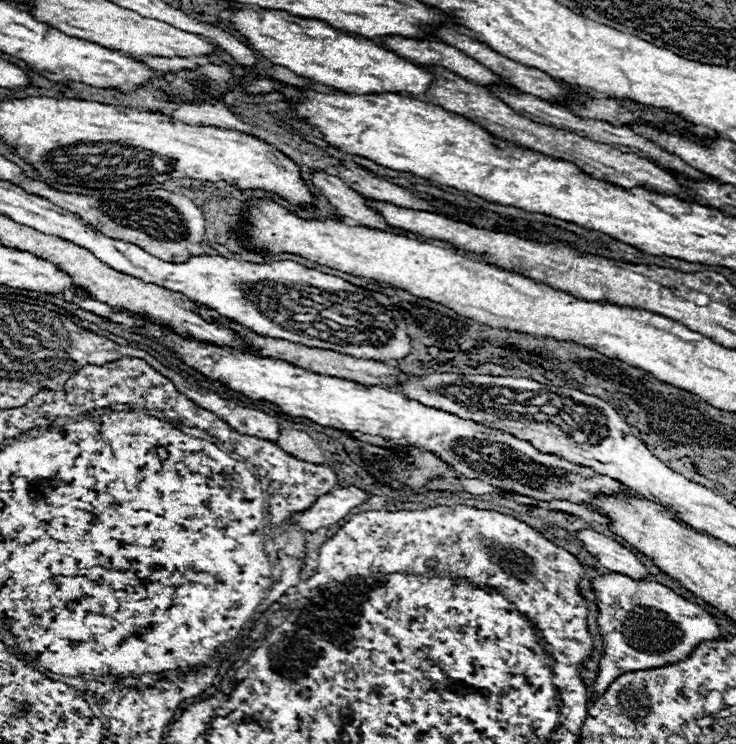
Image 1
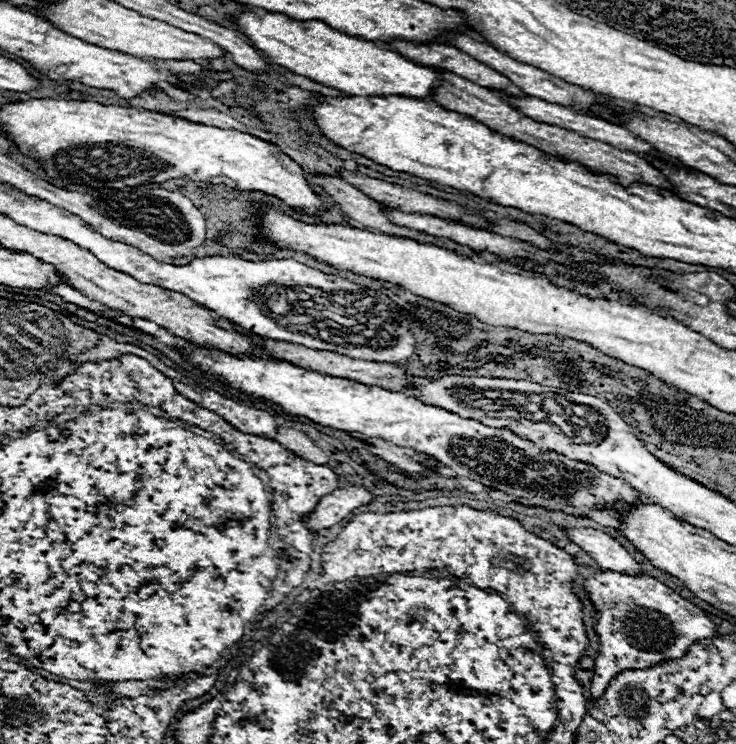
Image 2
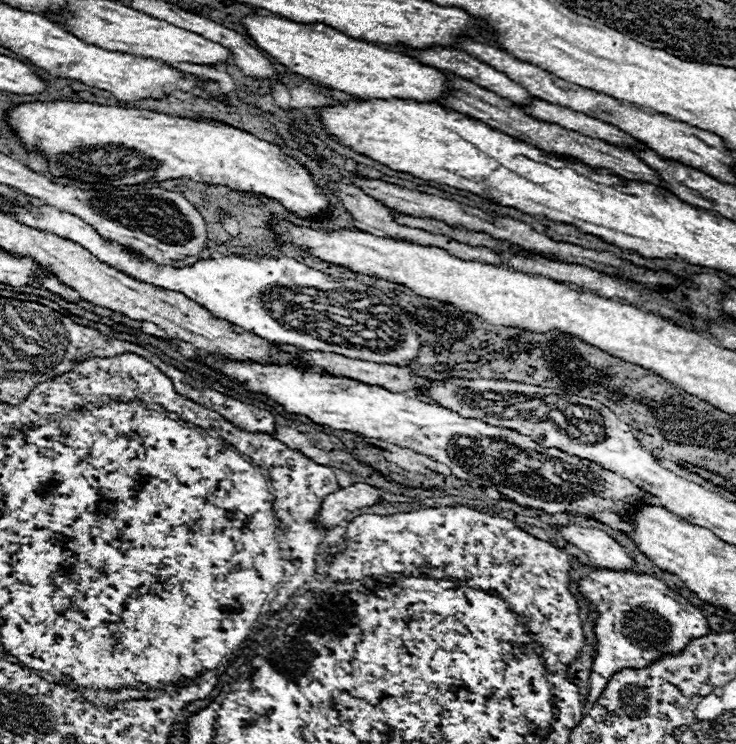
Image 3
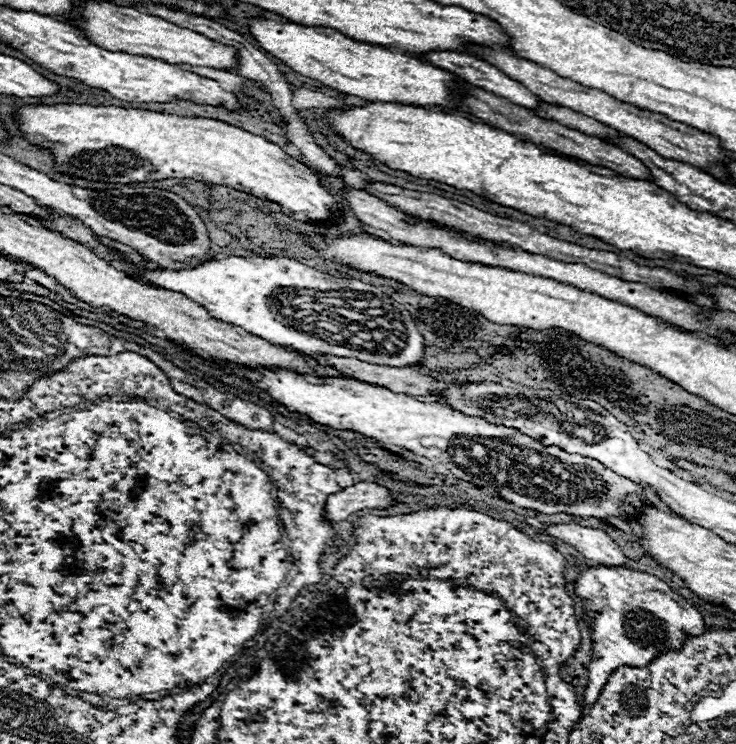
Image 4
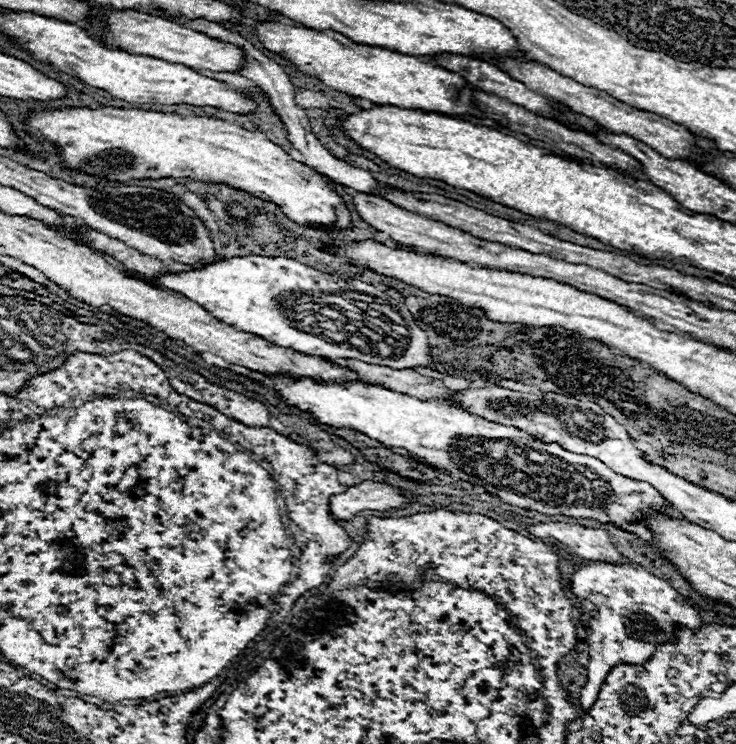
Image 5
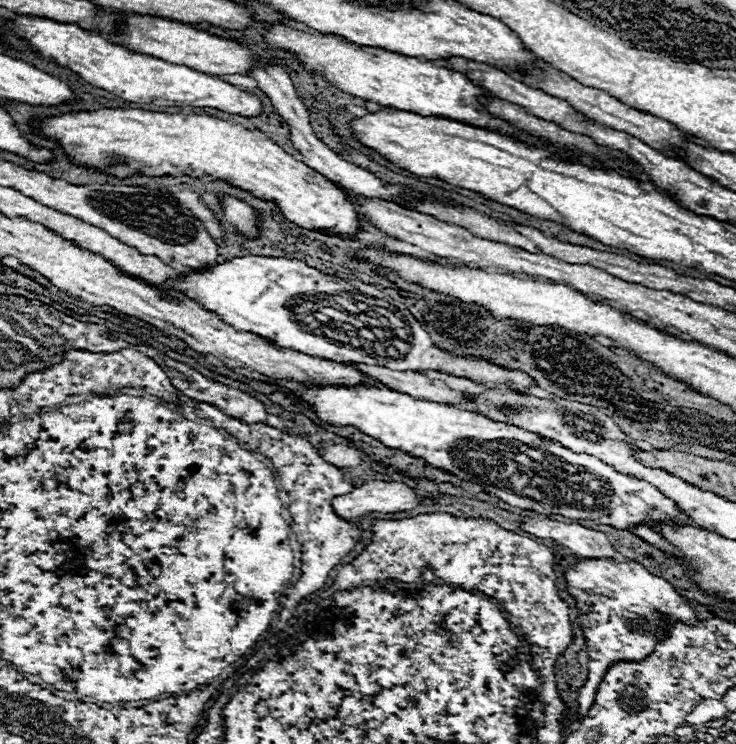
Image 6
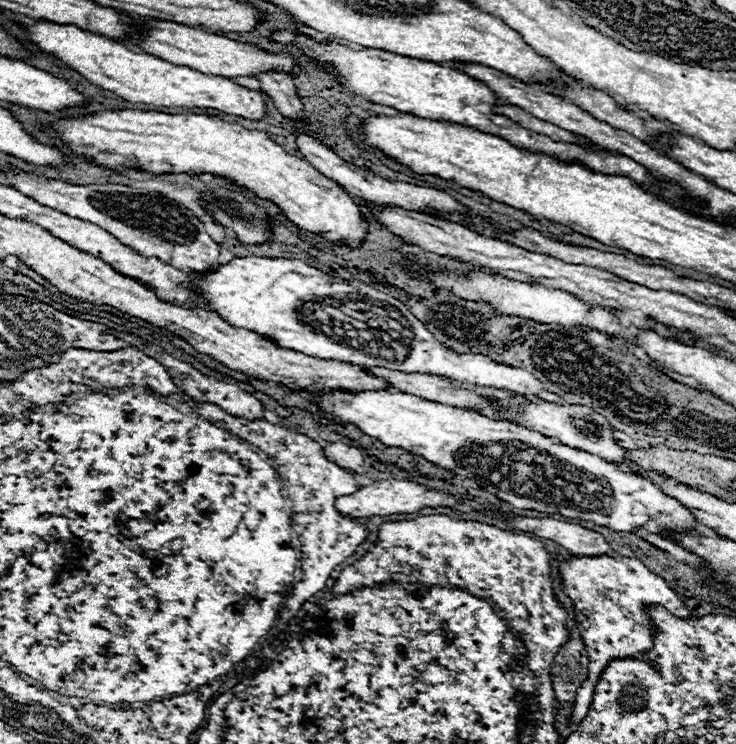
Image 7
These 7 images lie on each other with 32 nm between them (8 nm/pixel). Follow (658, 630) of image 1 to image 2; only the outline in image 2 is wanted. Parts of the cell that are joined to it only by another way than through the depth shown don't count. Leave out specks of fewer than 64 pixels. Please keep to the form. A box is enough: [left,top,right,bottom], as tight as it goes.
[586,572,718,700]

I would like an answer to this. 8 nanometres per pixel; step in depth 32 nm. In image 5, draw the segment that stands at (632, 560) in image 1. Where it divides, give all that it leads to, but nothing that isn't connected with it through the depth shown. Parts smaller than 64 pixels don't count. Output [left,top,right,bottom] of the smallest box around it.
[528,522,628,564]

